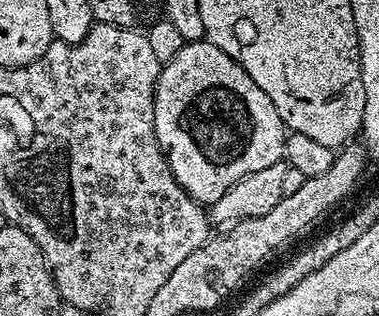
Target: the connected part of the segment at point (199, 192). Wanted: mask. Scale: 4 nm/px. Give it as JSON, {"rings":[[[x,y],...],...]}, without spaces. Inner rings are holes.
{"rings":[[[209,41],[186,43],[176,53],[176,57],[172,57],[172,61],[162,64],[162,71],[158,74],[158,84],[154,90],[154,128],[160,149],[165,153],[176,181],[193,199],[203,205],[212,205],[216,201],[220,201],[220,197],[224,197],[224,193],[228,193],[228,189],[232,189],[232,185],[236,185],[236,181],[240,181],[240,177],[248,177],[248,173],[257,173],[260,169],[268,169],[268,165],[283,162],[286,154],[288,129],[283,125],[280,113],[276,113],[276,105],[272,105],[272,101],[268,101],[268,93],[264,93],[264,89],[260,89],[260,85],[256,85],[256,81],[252,81],[252,77],[248,77],[248,73],[244,73],[241,65],[232,61],[232,57],[228,57],[228,53],[224,53],[224,49],[212,45]]]}

